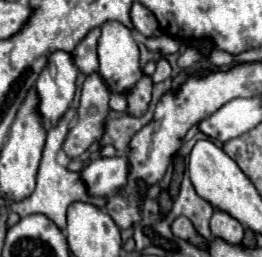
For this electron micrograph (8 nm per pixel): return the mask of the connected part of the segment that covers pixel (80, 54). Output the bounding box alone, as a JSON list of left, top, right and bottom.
[72,28,100,74]

